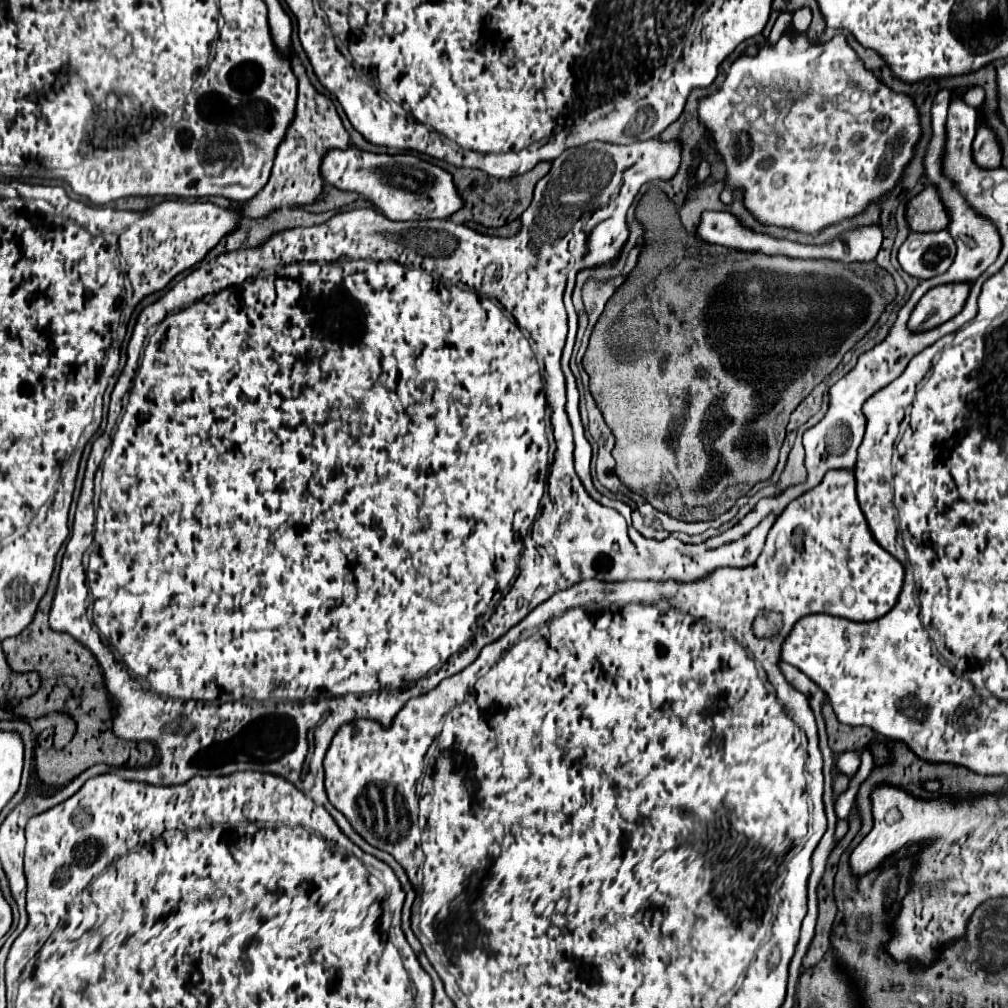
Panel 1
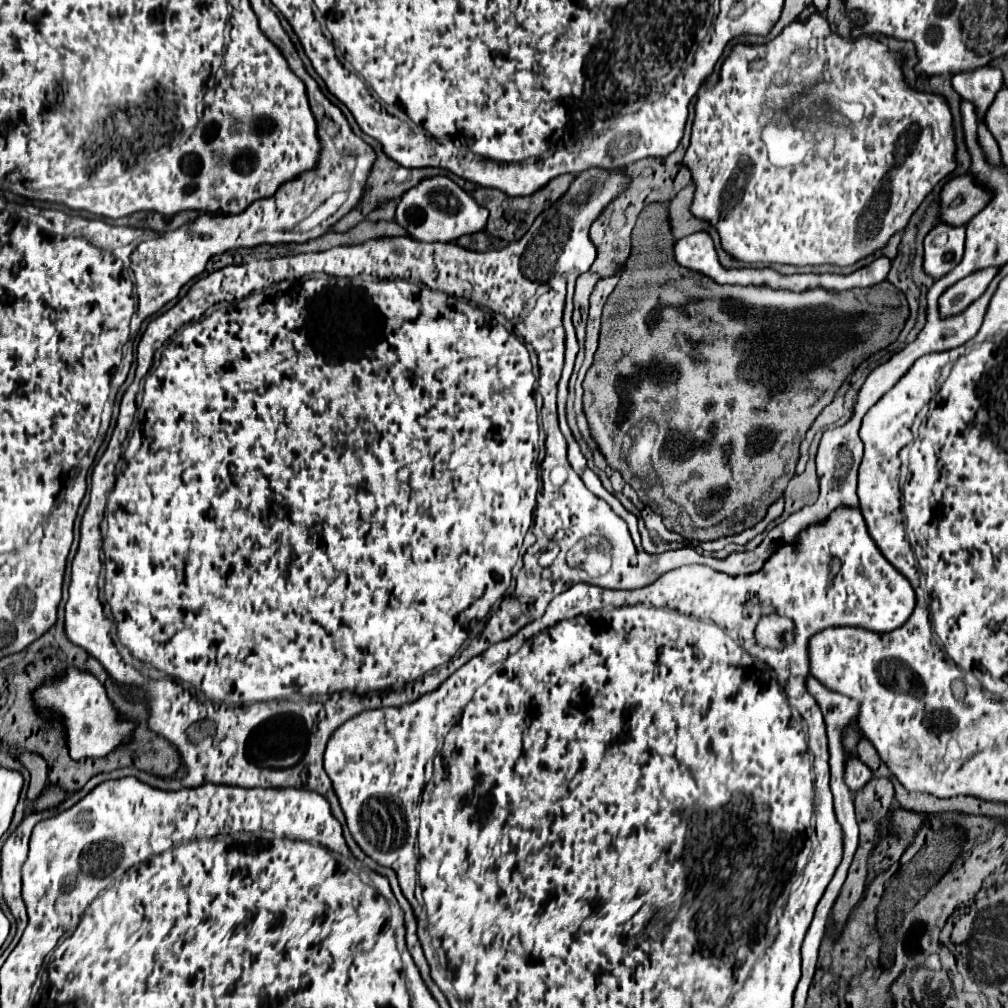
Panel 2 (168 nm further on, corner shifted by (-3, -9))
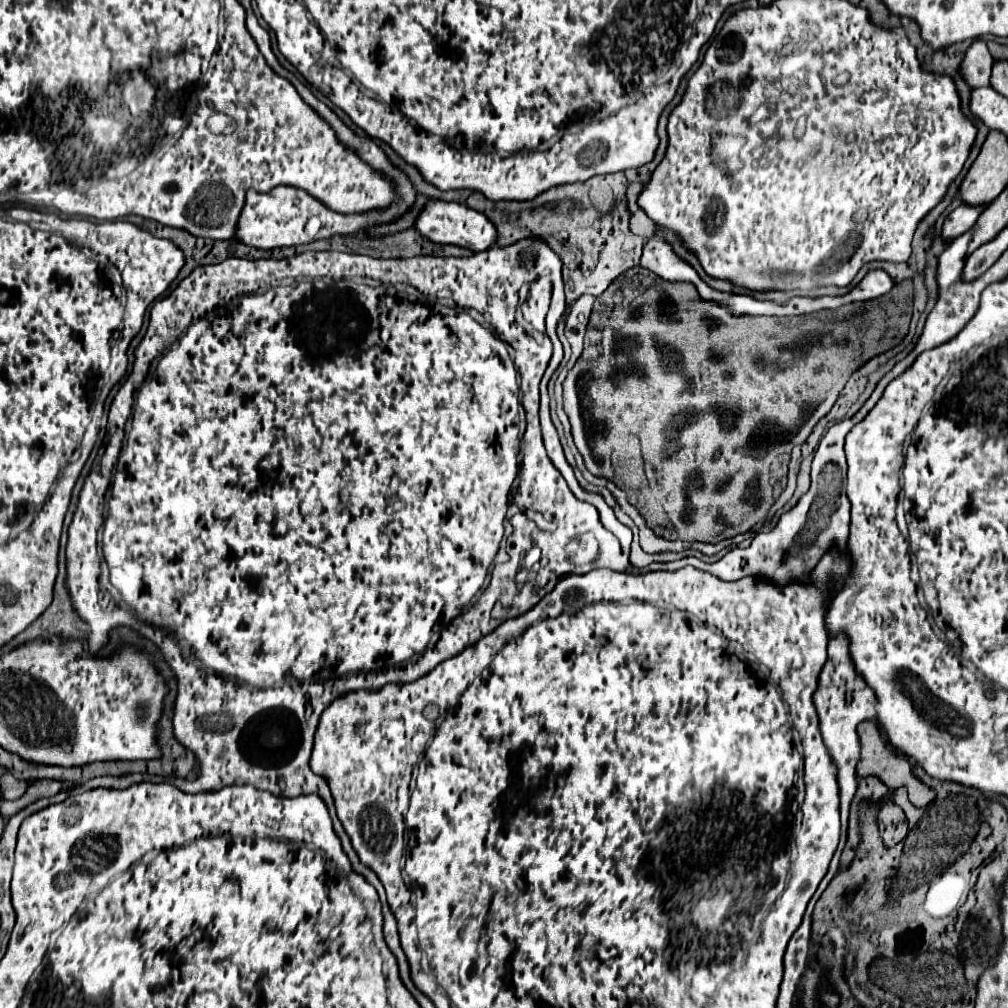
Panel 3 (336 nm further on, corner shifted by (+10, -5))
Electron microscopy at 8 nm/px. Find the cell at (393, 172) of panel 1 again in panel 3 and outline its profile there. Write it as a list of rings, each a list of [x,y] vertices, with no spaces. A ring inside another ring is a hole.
[[[433,200],[427,204],[427,208],[423,210],[423,214],[417,220],[417,230],[419,230],[419,234],[423,234],[425,238],[429,238],[433,242],[455,244],[455,246],[469,248],[475,252],[483,252],[483,250],[491,248],[499,238],[495,232],[495,226],[491,224],[491,220],[487,220],[487,216],[483,216],[481,212],[471,210],[463,204],[443,202],[443,200]]]

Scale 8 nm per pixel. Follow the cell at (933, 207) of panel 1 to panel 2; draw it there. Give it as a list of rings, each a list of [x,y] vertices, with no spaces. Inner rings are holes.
[[[968,176],[952,178],[940,192],[940,222],[966,224],[990,200],[990,194],[976,186]]]

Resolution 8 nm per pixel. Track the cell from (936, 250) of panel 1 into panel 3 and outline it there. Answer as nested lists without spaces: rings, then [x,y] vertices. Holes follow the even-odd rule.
[[[961,204],[959,208],[955,208],[955,210],[947,216],[947,220],[945,220],[945,224],[943,224],[943,236],[949,238],[949,240],[953,240],[953,238],[957,238],[959,234],[967,232],[967,230],[977,222],[977,218],[981,216],[981,212],[983,212],[987,206],[989,206],[989,204],[977,204],[977,206]]]

